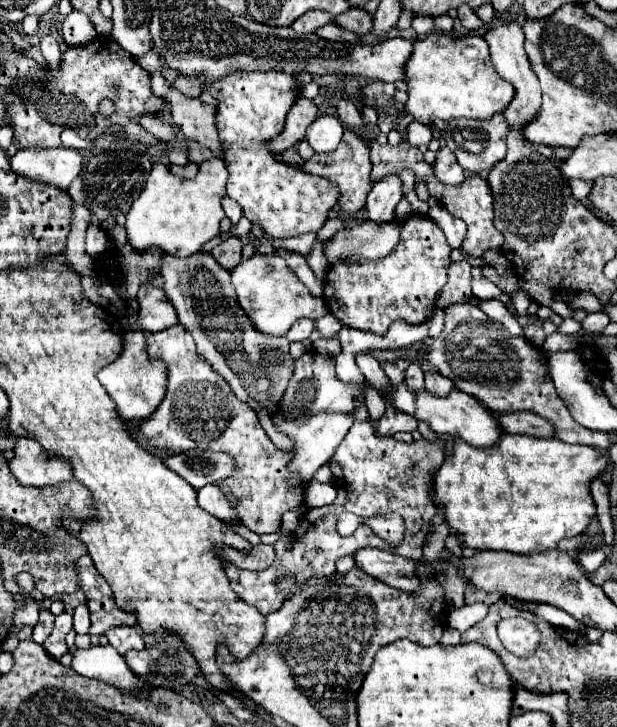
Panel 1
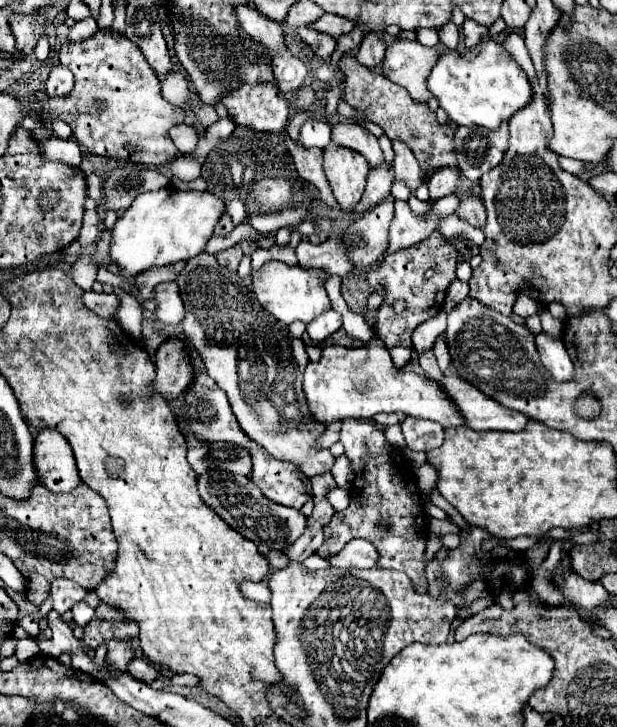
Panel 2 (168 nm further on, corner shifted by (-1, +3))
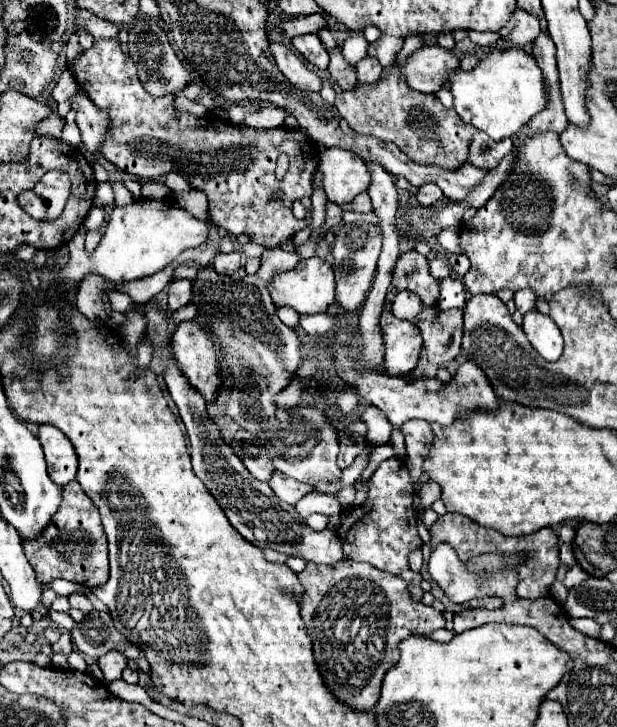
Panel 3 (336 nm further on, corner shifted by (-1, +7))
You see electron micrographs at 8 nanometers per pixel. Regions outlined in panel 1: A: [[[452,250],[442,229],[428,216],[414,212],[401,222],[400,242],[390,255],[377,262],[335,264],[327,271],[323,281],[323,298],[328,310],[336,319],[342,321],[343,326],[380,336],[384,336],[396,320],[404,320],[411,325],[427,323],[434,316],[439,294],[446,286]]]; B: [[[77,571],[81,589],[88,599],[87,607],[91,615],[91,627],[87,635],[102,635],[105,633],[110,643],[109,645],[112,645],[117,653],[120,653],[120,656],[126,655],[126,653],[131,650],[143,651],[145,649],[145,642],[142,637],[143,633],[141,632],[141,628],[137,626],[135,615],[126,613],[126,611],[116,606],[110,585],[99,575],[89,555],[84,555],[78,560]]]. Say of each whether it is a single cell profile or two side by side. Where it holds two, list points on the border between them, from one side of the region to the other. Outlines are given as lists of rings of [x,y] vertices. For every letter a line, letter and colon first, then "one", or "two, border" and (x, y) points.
A: one
B: two, border (136, 626), (123, 624), (109, 628), (104, 632)

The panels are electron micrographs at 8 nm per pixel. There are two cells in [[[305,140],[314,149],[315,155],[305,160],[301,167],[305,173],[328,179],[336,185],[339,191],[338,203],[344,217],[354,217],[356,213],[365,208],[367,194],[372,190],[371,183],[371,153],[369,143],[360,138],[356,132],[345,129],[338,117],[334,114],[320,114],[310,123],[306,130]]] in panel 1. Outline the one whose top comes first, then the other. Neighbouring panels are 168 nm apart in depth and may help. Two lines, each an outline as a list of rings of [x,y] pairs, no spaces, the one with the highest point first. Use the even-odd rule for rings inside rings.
[[[320,114],[310,123],[305,140],[310,143],[315,154],[331,153],[337,149],[345,128],[334,114]]]
[[[345,129],[337,149],[332,150],[331,153],[315,154],[310,160],[305,160],[301,168],[309,175],[323,177],[336,185],[339,191],[338,203],[342,215],[352,218],[362,208],[365,208],[367,194],[372,190],[373,183],[371,183],[370,176],[372,166],[369,143],[360,138],[356,132]]]

